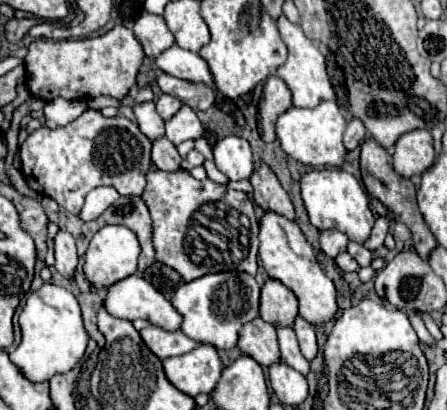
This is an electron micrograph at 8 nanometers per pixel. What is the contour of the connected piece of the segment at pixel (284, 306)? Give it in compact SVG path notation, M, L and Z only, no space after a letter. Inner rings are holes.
M267 279L261 287L259 315L273 325L291 327L297 317L297 297L281 281Z

